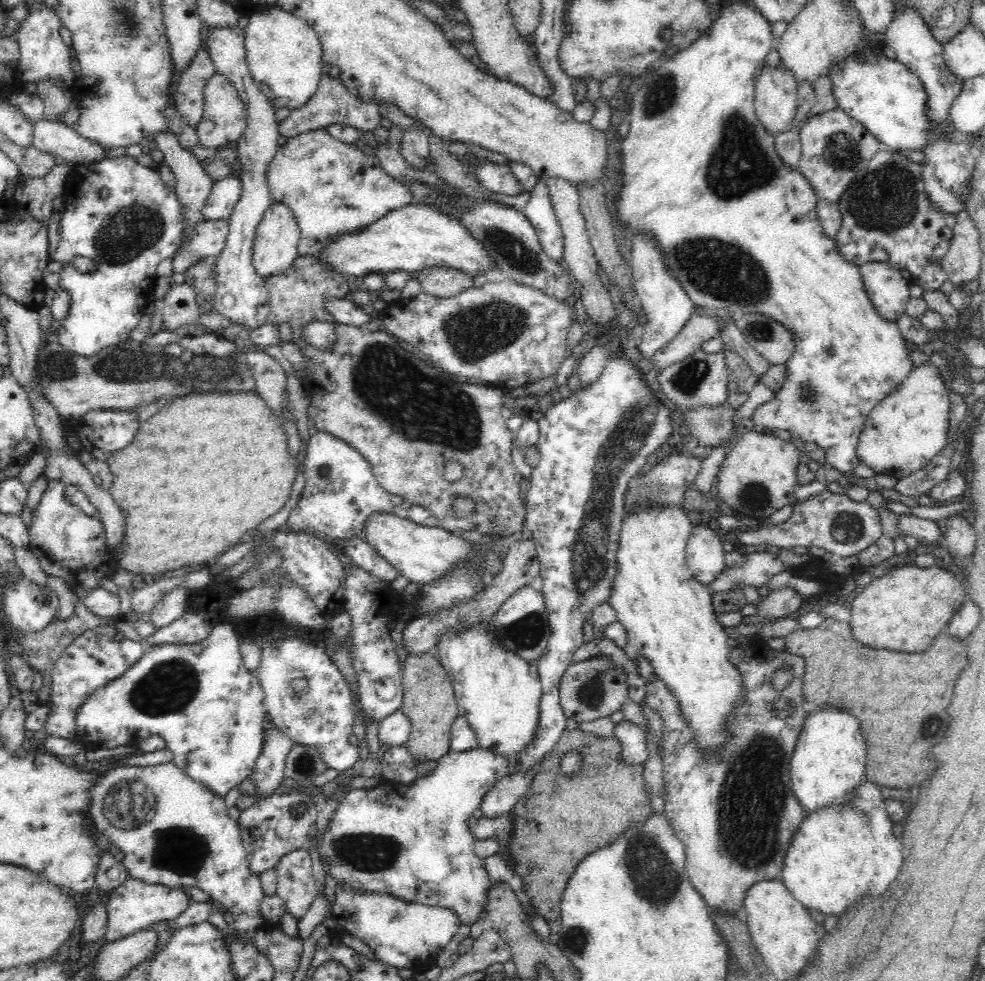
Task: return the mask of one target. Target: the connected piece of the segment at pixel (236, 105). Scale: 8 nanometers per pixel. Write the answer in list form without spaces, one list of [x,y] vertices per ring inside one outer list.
[[[214,73],[208,78],[203,90],[202,118],[195,126],[198,144],[206,148],[233,146],[242,136],[246,128],[246,111],[244,103],[238,97],[234,85],[220,73]]]

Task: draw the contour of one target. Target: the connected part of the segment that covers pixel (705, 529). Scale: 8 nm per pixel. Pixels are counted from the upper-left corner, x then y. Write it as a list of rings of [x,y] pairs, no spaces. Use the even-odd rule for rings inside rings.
[[[694,518],[695,525],[686,545],[686,560],[692,576],[707,586],[724,568],[724,549],[712,524]]]

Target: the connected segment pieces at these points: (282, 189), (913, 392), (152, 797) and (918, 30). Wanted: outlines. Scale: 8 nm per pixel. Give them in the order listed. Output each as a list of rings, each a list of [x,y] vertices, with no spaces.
[[[319,129],[303,132],[278,148],[268,169],[268,187],[272,201],[286,205],[294,213],[301,229],[299,256],[312,256],[318,262],[323,250],[338,238],[358,234],[390,212],[414,202],[406,186],[390,177],[374,154],[362,152],[355,143],[342,142]]]
[[[932,364],[914,367],[904,382],[867,416],[856,444],[859,463],[866,464],[874,474],[902,480],[918,472],[946,446],[950,422],[950,400],[940,372]]]
[[[173,761],[159,764],[158,766],[138,767],[138,766],[111,766],[104,774],[98,775],[96,782],[94,782],[90,792],[90,804],[88,804],[88,813],[92,817],[92,820],[97,828],[98,832],[102,832],[109,842],[114,844],[116,848],[123,852],[124,856],[122,864],[126,869],[129,877],[143,880],[148,884],[161,884],[162,886],[172,888],[199,888],[208,894],[209,898],[221,902],[224,905],[225,910],[229,911],[235,917],[235,923],[232,924],[236,941],[240,943],[247,943],[258,934],[258,931],[262,929],[264,922],[262,922],[263,916],[260,913],[260,903],[265,899],[266,894],[262,888],[260,874],[254,874],[249,869],[249,860],[246,847],[243,845],[241,839],[241,830],[239,821],[236,821],[228,815],[228,808],[225,805],[224,798],[218,796],[218,794],[208,790],[208,787],[204,786],[201,782],[190,778],[178,765],[175,765]]]
[[[902,9],[897,15],[893,15],[892,22],[885,33],[890,54],[906,65],[922,81],[928,95],[928,116],[933,122],[942,124],[949,116],[950,107],[963,87],[963,80],[948,70],[942,58],[943,44],[934,39],[934,35],[924,24],[924,19],[918,15],[918,11],[912,11],[912,9]]]

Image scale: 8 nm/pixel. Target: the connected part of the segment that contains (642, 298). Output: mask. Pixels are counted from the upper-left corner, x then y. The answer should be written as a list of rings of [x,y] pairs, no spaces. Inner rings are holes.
[[[634,235],[632,238],[632,250],[630,250],[629,267],[633,272],[633,285],[637,292],[639,302],[646,311],[649,324],[643,330],[642,341],[638,346],[640,360],[650,359],[651,356],[662,348],[668,340],[674,338],[677,332],[690,319],[695,306],[682,285],[665,265],[662,251],[654,237],[646,235]]]

